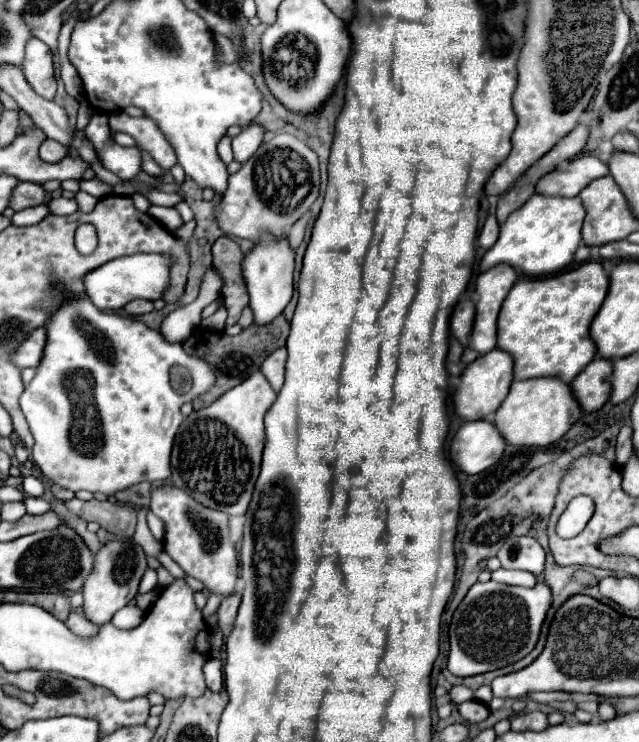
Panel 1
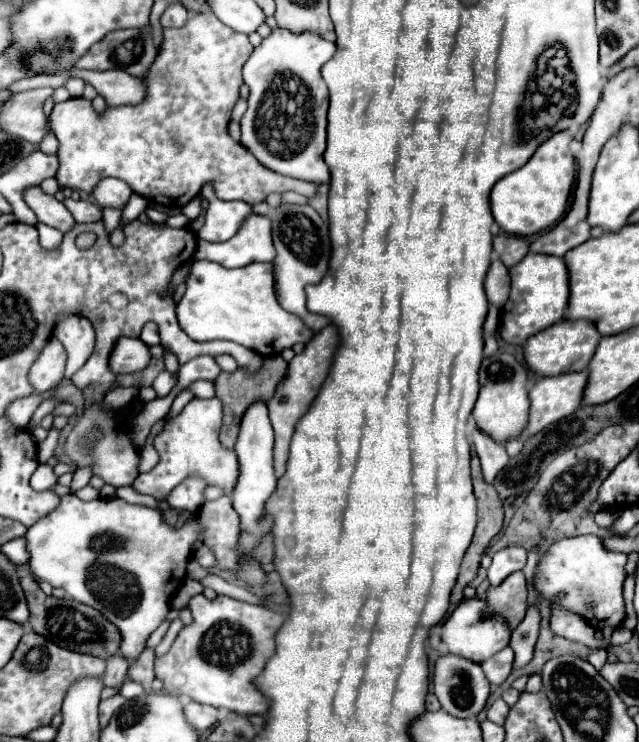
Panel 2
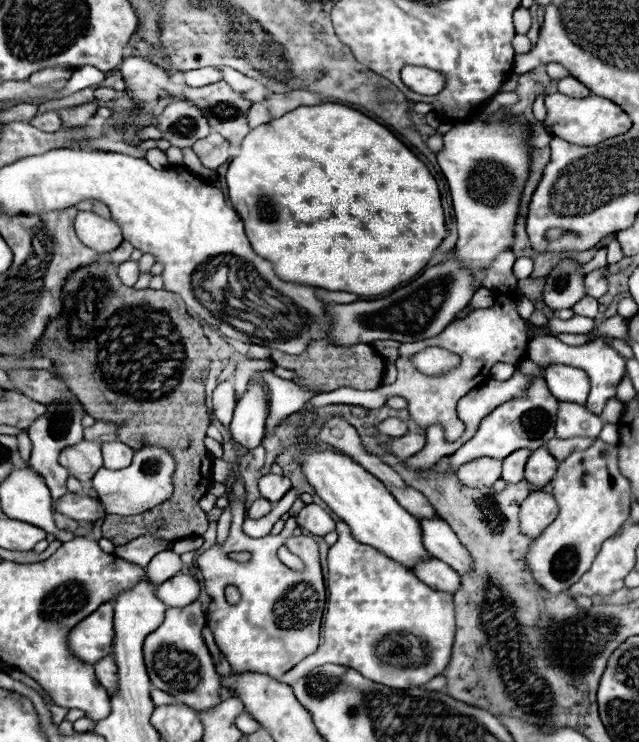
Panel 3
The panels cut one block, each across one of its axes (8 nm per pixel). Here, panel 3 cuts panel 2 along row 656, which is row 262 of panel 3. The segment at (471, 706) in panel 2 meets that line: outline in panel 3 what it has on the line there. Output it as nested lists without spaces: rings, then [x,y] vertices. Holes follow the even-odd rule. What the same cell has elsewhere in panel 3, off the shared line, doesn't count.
[[[448,258],[432,268],[428,268],[412,284],[392,292],[388,298],[370,302],[352,302],[332,306],[332,330],[330,340],[342,346],[352,346],[358,342],[374,340],[398,340],[398,342],[418,342],[424,338],[438,336],[472,300],[476,288],[472,288],[472,272],[460,266],[456,258]]]

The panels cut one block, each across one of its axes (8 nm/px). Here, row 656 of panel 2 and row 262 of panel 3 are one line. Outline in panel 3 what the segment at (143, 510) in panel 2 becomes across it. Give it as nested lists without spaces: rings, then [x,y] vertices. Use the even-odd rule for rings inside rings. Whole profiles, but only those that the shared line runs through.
[[[124,262],[120,268],[118,268],[118,278],[122,280],[124,286],[134,286],[134,282],[138,280],[138,262]]]

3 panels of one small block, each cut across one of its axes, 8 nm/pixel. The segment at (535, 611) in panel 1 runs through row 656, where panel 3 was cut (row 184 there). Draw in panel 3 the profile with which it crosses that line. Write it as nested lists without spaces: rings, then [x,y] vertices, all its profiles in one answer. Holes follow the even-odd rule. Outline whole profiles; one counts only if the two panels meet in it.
[[[478,116],[456,124],[444,134],[444,150],[436,156],[450,186],[454,214],[458,224],[456,258],[474,274],[474,286],[480,288],[486,268],[498,252],[512,248],[512,226],[524,182],[528,178],[526,122],[488,122]]]

